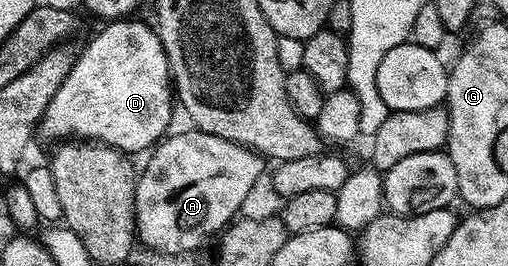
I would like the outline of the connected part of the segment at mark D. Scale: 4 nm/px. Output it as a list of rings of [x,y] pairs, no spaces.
[[[115,19],[104,24],[107,26],[95,41],[78,54],[77,64],[37,126],[40,134],[48,133],[51,143],[64,139],[100,141],[122,153],[136,155],[158,145],[172,128],[173,85],[163,44],[152,26],[150,29],[143,21],[131,20],[135,19]]]

